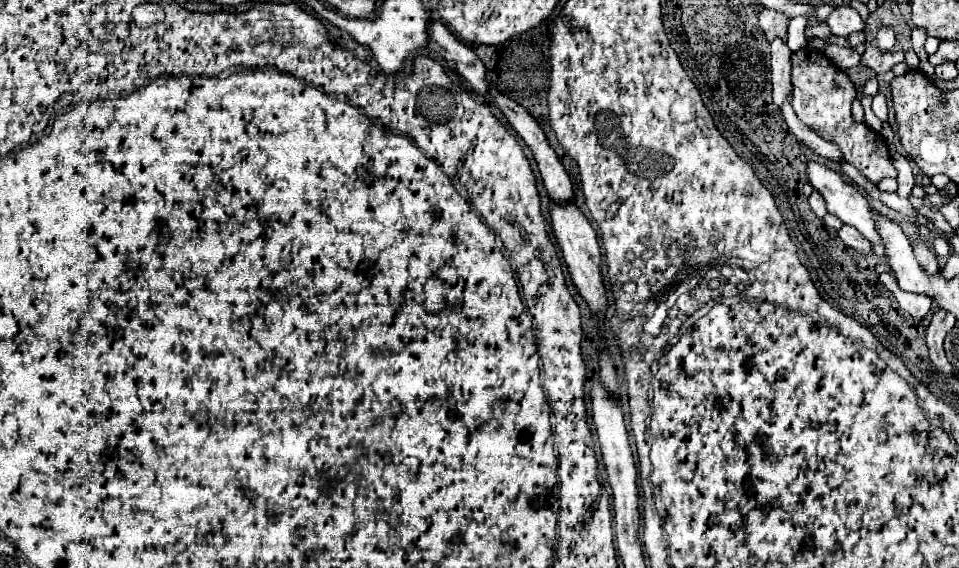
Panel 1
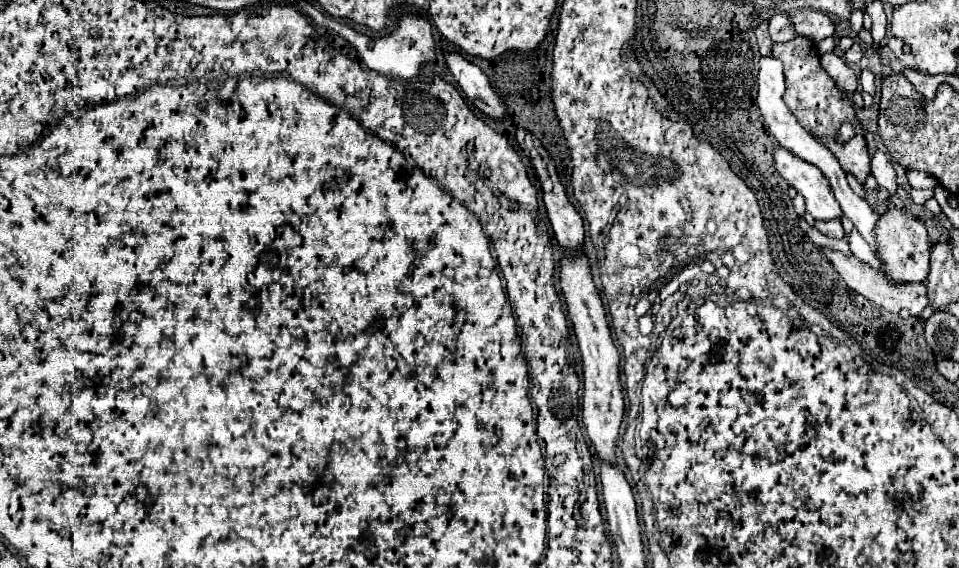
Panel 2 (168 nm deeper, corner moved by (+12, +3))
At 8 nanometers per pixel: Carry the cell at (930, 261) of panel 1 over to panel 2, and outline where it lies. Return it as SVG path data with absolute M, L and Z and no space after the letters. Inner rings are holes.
M890 209L876 223L876 257L880 261L880 271L896 283L922 283L928 277L928 259L930 259L930 239L926 225L912 213Z

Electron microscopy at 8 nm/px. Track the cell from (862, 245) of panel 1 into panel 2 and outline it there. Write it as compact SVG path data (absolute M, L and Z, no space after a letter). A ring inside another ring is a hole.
M816 221L814 229L824 233L826 237L836 237L836 239L844 237L844 227L840 221Z

